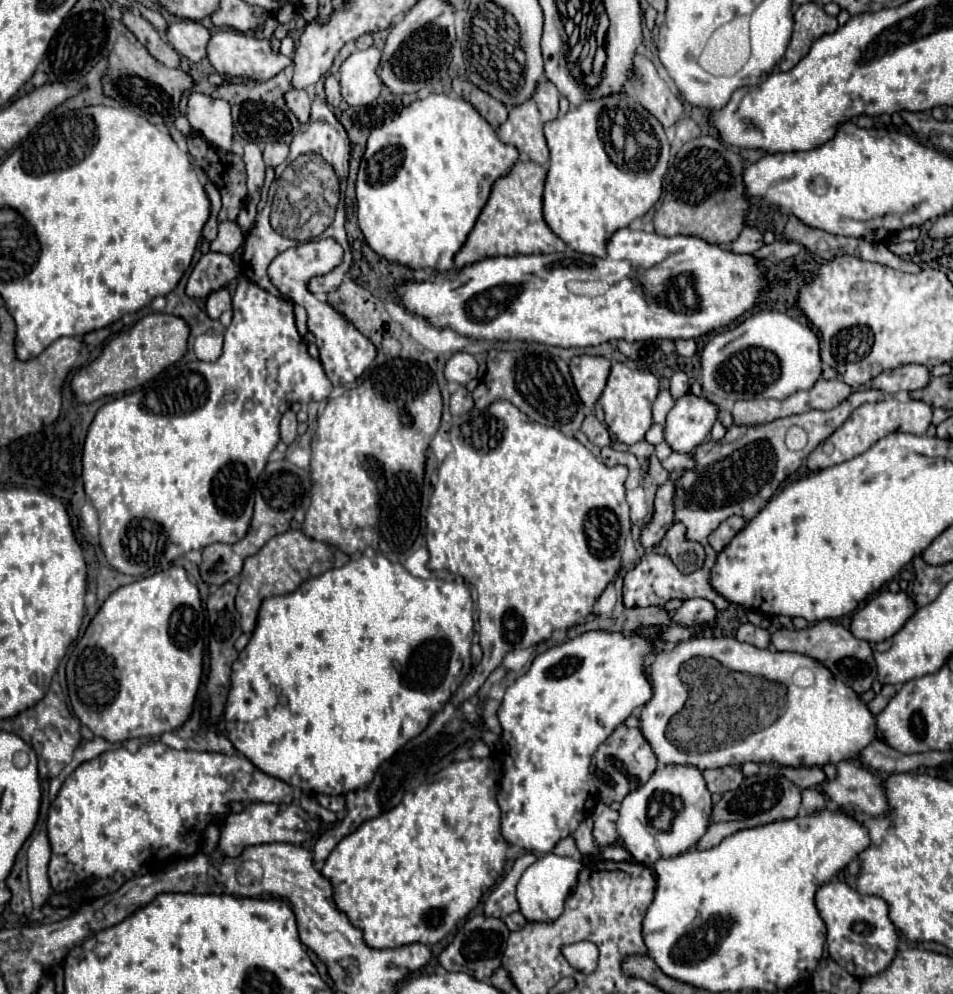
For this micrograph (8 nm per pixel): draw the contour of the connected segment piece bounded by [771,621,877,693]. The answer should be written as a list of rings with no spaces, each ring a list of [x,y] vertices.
[[[817,621],[815,625],[805,629],[773,629],[771,641],[779,651],[797,651],[821,661],[837,679],[847,683],[857,693],[869,691],[877,679],[877,665],[871,643],[855,639],[851,631],[843,625],[835,625],[831,621]]]

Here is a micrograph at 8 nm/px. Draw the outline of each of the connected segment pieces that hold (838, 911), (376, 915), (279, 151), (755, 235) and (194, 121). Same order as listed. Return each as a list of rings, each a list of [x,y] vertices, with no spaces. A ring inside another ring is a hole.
[[[831,881],[819,887],[815,895],[817,909],[827,925],[827,949],[833,961],[853,977],[873,977],[883,973],[897,955],[897,927],[889,919],[889,905],[881,897],[861,895],[843,881]],[[845,945],[861,949],[845,949]]]
[[[469,759],[469,761],[457,761],[453,765],[449,765],[447,769],[439,771],[431,781],[421,783],[417,789],[405,793],[405,797],[401,799],[401,803],[375,817],[365,821],[355,833],[343,837],[343,841],[335,847],[335,851],[327,857],[325,867],[321,871],[323,877],[327,877],[333,887],[335,887],[335,903],[341,911],[347,913],[347,917],[351,919],[351,923],[355,927],[359,927],[363,931],[363,939],[369,947],[375,949],[395,949],[395,947],[403,947],[409,943],[423,943],[423,945],[435,945],[439,943],[449,931],[455,929],[455,925],[459,921],[463,921],[481,901],[481,897],[497,883],[497,879],[503,875],[503,867],[507,861],[507,851],[509,851],[509,843],[503,839],[501,835],[501,827],[499,827],[499,805],[497,805],[497,775],[491,769],[491,759]]]
[[[267,143],[265,149],[263,149],[263,159],[265,159],[265,165],[269,167],[277,167],[281,165],[289,155],[289,145],[287,143]]]
[[[745,227],[741,231],[741,235],[733,241],[731,251],[739,251],[739,253],[755,253],[759,247],[763,247],[763,233],[757,227]]]
[[[191,93],[187,103],[187,119],[191,127],[211,145],[231,153],[233,149],[233,119],[227,101],[213,99],[203,93]]]

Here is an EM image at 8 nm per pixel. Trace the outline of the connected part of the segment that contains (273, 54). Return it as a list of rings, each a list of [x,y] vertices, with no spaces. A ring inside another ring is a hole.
[[[239,31],[213,33],[207,45],[207,57],[219,75],[233,75],[247,81],[267,81],[291,65],[291,58],[281,55],[279,51],[273,51],[269,39],[257,39],[253,35],[245,37]]]

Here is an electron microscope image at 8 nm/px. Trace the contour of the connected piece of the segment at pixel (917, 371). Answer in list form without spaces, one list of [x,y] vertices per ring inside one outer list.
[[[903,365],[891,371],[883,371],[883,375],[873,379],[873,387],[879,391],[887,391],[889,395],[897,391],[915,391],[927,387],[931,381],[931,369],[925,365]]]

